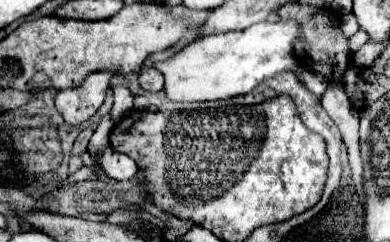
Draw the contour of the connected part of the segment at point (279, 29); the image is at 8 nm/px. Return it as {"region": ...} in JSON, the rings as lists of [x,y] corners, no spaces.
{"region":[[[277,19],[273,23],[263,21],[257,25],[251,25],[241,31],[225,31],[217,35],[201,37],[193,43],[189,43],[181,53],[175,57],[155,63],[155,67],[165,75],[165,93],[173,101],[215,101],[215,99],[229,99],[235,95],[245,95],[253,91],[259,83],[263,83],[269,77],[275,77],[285,71],[297,71],[297,57],[293,51],[293,43],[301,37],[301,25],[297,19]]]}

